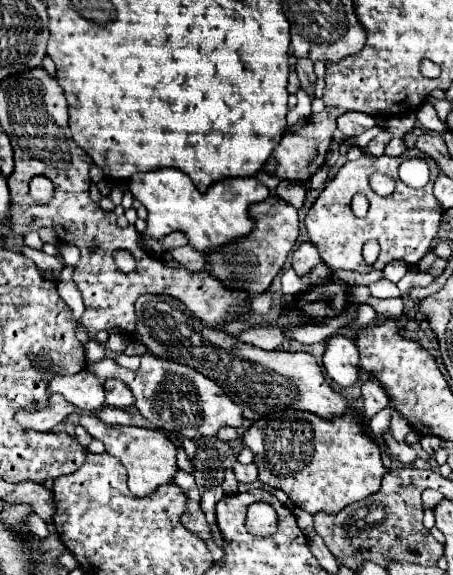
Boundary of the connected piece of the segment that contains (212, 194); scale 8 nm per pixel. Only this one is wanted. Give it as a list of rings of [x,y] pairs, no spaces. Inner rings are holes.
[[[163,168],[163,170],[155,170],[155,172],[139,172],[129,180],[127,188],[133,194],[133,198],[137,198],[149,212],[147,228],[145,228],[147,238],[161,240],[169,232],[183,232],[189,240],[189,246],[193,246],[201,254],[213,252],[219,246],[225,246],[229,240],[239,240],[239,236],[249,234],[253,230],[253,218],[249,216],[249,208],[269,196],[267,186],[263,182],[259,182],[257,178],[231,178],[219,181],[217,184],[213,184],[205,194],[201,194],[193,186],[189,176],[185,176],[183,172],[173,170],[173,168]]]

